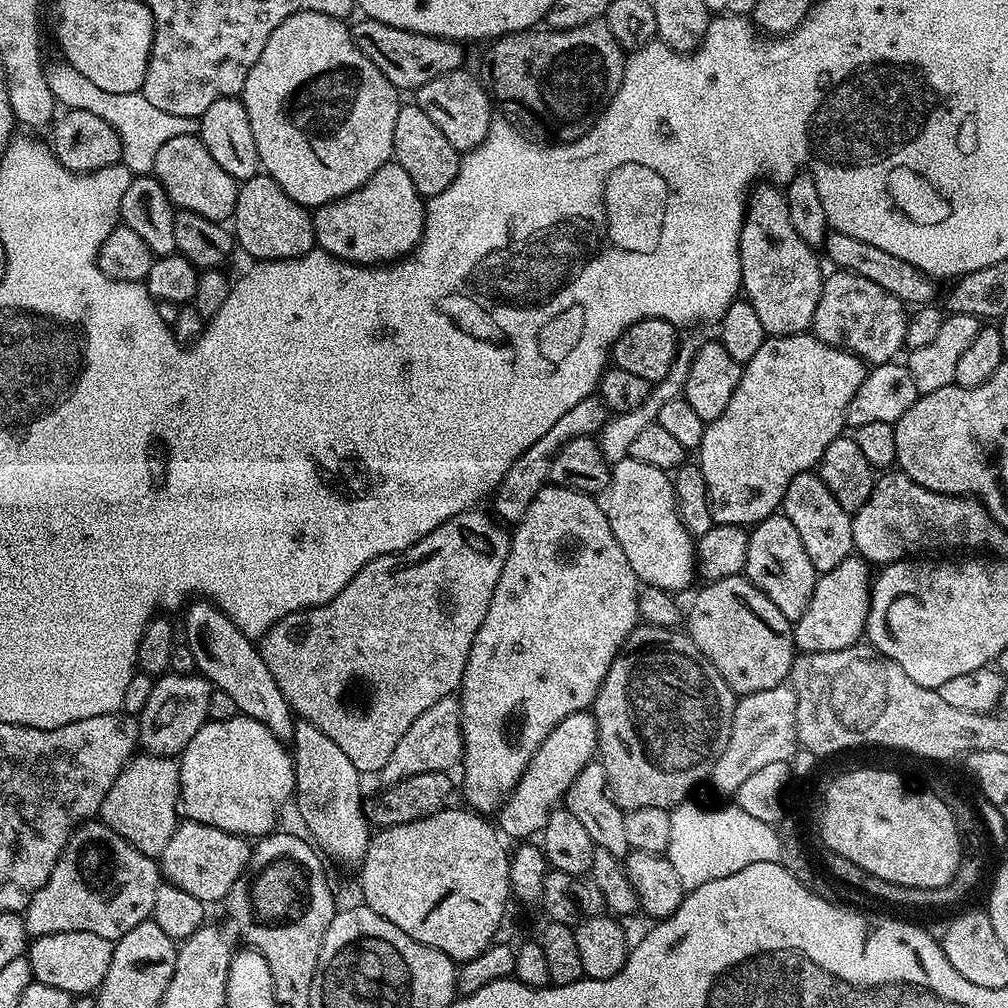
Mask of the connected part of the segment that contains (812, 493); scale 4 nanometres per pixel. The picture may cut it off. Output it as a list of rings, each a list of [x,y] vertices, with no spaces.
[[[815,471],[803,472],[793,478],[784,495],[782,515],[794,522],[794,530],[798,530],[798,538],[802,538],[802,546],[806,546],[806,554],[817,573],[834,570],[834,566],[853,555],[852,516],[838,506],[838,498],[826,490]]]

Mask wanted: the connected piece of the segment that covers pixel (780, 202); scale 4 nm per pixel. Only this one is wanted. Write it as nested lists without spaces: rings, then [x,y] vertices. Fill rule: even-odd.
[[[760,182],[749,195],[740,231],[740,283],[768,336],[798,336],[811,329],[825,273],[820,272],[817,249],[794,230],[784,192],[775,187],[779,188],[772,182]]]

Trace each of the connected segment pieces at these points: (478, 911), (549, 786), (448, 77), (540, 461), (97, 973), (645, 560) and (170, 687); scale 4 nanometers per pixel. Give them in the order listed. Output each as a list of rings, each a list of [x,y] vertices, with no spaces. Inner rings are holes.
[[[444,807],[438,813],[404,825],[379,829],[371,837],[358,873],[366,907],[382,914],[386,922],[394,922],[394,926],[410,934],[410,938],[442,950],[452,960],[465,962],[477,958],[493,945],[498,924],[504,912],[509,911],[510,852],[504,849],[505,841],[491,823],[488,825],[482,817],[464,808],[454,807]]]
[[[588,710],[570,714],[570,718],[562,718],[562,722],[558,722],[558,726],[554,726],[550,734],[546,734],[530,766],[526,766],[516,787],[507,793],[503,801],[505,804],[496,816],[495,823],[505,837],[513,836],[516,842],[524,842],[532,838],[535,832],[536,835],[543,833],[548,816],[563,801],[574,778],[578,778],[578,774],[587,764],[593,763],[598,752],[597,738],[596,719]]]
[[[468,70],[447,72],[430,82],[426,82],[421,88],[415,89],[414,103],[433,120],[434,126],[446,134],[446,142],[454,146],[457,152],[467,154],[477,148],[492,128],[494,119],[494,100],[489,89],[484,88],[468,73]]]
[[[595,395],[586,397],[582,402],[578,402],[578,406],[574,406],[574,410],[562,414],[562,418],[558,418],[558,422],[554,422],[554,426],[550,426],[550,430],[546,430],[546,434],[542,434],[542,438],[538,438],[538,442],[534,442],[534,446],[530,446],[530,450],[526,450],[526,454],[522,454],[518,462],[514,462],[514,466],[510,466],[510,470],[506,470],[494,493],[497,512],[495,515],[504,522],[521,520],[526,510],[530,510],[530,506],[535,502],[538,490],[542,490],[545,484],[549,483],[550,462],[557,450],[574,438],[596,436],[609,415],[608,409]]]
[[[89,932],[46,934],[29,943],[26,959],[35,983],[58,986],[58,990],[66,990],[73,998],[80,998],[99,989],[106,978],[106,970],[110,970],[113,947],[113,941]]]
[[[628,455],[610,468],[610,483],[606,489],[608,521],[634,570],[637,581],[650,588],[661,588],[673,594],[691,582],[696,571],[694,537],[682,526],[676,509],[676,489],[669,473],[658,466],[638,462]]]
[[[165,674],[155,681],[150,698],[138,717],[140,721],[139,747],[153,756],[179,757],[185,746],[198,734],[208,720],[208,707],[213,686],[199,674]]]

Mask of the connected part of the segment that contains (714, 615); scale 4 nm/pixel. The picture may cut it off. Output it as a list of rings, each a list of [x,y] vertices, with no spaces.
[[[743,575],[714,580],[703,585],[704,589],[692,600],[692,609],[687,609],[688,625],[686,631],[692,637],[694,646],[702,650],[702,654],[722,674],[722,678],[740,696],[749,696],[758,690],[770,690],[774,686],[785,683],[792,671],[792,662],[798,655],[798,649],[792,630],[793,621],[788,620],[762,590],[749,582]]]

